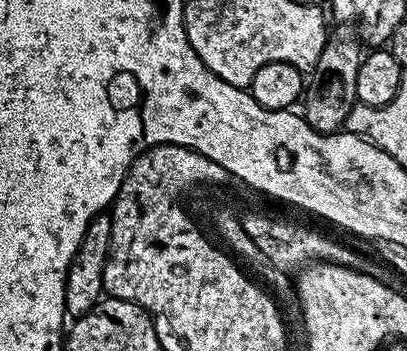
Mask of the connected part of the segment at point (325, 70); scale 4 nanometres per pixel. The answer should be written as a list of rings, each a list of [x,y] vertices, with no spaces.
[[[341,24],[336,29],[334,34],[332,31],[326,37],[323,52],[312,68],[303,94],[303,116],[307,124],[311,124],[311,128],[315,128],[320,134],[338,133],[349,119],[354,106],[358,105],[355,83],[359,80],[363,43],[352,25]]]

